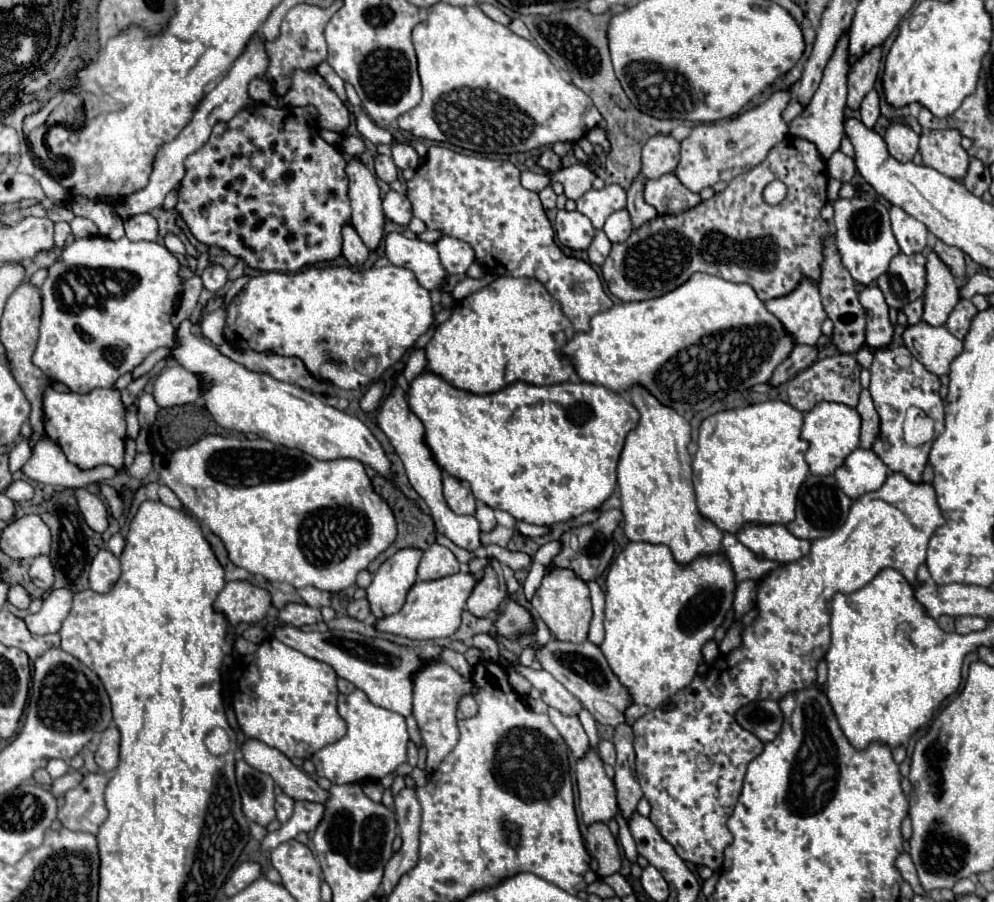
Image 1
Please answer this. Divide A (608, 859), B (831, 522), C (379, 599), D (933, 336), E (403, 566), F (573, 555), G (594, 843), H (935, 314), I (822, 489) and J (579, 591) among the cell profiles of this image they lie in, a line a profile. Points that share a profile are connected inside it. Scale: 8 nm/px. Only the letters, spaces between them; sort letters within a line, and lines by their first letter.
A G
B I
C E
D
F
H
J

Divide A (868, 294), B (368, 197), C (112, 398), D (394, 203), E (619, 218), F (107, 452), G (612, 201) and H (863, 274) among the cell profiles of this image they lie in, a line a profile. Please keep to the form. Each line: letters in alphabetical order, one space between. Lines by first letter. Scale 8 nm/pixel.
A
B
C F
D
E
G
H

